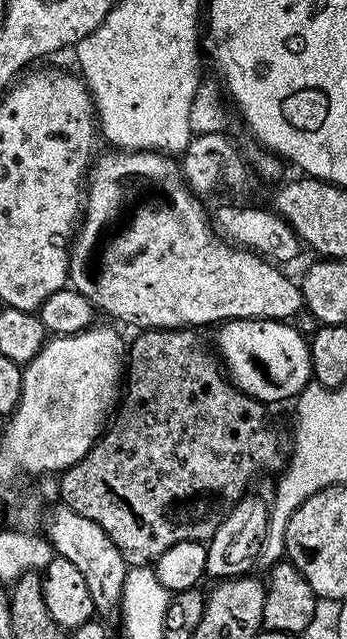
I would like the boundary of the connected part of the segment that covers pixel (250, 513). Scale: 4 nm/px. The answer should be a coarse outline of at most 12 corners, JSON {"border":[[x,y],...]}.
{"border":[[261,480],[206,545],[206,575],[239,577],[261,551],[275,486]]}

